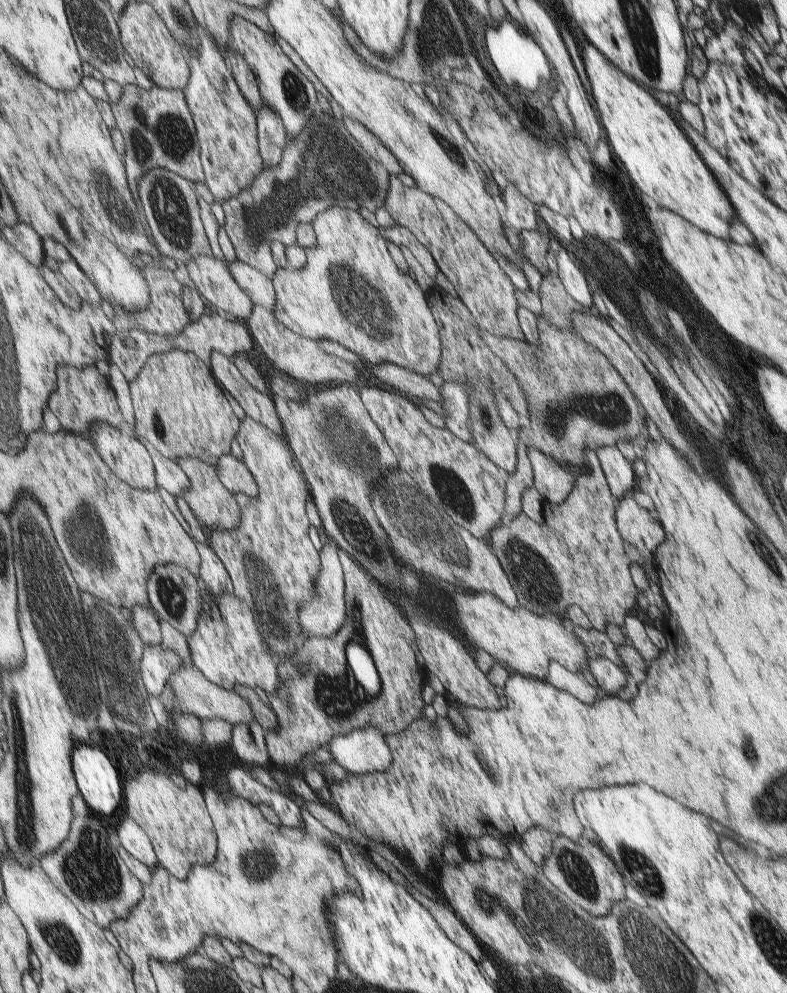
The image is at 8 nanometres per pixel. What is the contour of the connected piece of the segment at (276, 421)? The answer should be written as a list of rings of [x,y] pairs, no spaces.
[[[215,351],[212,361],[213,374],[240,404],[246,416],[252,416],[268,426],[268,429],[287,437],[285,425],[272,396],[255,388],[226,354]]]

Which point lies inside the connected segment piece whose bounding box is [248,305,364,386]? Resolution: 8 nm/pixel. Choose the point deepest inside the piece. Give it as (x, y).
(297, 356)

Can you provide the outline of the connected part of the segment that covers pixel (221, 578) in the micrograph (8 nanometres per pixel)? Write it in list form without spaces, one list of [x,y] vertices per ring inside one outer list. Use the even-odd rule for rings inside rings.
[[[199,541],[197,546],[203,559],[201,579],[209,585],[218,598],[221,598],[224,591],[235,592],[232,576],[217,551],[210,544],[203,544]]]

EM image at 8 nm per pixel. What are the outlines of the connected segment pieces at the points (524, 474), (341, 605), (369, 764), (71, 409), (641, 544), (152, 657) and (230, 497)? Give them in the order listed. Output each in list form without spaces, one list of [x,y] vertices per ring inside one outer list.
[[[518,441],[517,444],[517,468],[509,476],[507,483],[507,506],[504,515],[509,520],[514,519],[521,511],[521,495],[524,490],[533,487],[533,469],[527,458],[527,448],[530,447],[524,442]]]
[[[327,540],[324,550],[321,551],[321,573],[315,580],[315,595],[299,609],[299,618],[306,637],[329,638],[339,634],[347,625],[347,581],[340,552],[339,545],[333,540]]]
[[[376,726],[335,737],[329,747],[333,760],[350,774],[384,772],[392,764],[392,752]]]
[[[60,366],[58,372],[58,390],[52,394],[50,409],[61,421],[65,430],[90,436],[93,423],[108,422],[117,427],[126,421],[121,410],[117,393],[110,380],[97,367],[74,368],[74,366]]]
[[[632,493],[618,500],[616,526],[620,536],[638,550],[640,556],[649,557],[652,561],[654,548],[666,540],[662,524],[652,520],[649,512],[638,505]]]
[[[148,645],[144,649],[142,678],[152,695],[162,696],[171,677],[185,666],[178,651],[162,645]]]
[[[192,456],[176,458],[175,462],[184,470],[190,482],[190,486],[184,489],[182,496],[190,504],[203,525],[206,528],[210,527],[211,530],[238,529],[243,522],[244,506],[241,497],[230,491],[220,480],[218,468]]]

